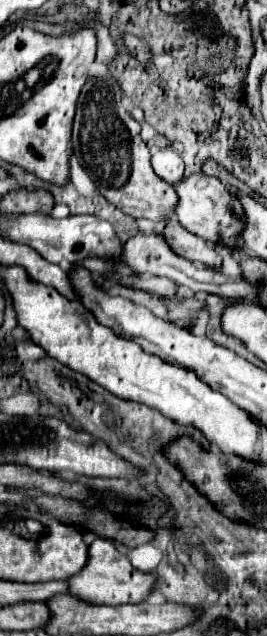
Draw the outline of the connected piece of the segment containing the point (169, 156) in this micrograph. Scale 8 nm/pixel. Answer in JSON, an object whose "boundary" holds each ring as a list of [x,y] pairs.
{"boundary":[[[162,148],[158,154],[152,156],[152,168],[170,186],[174,186],[176,182],[180,182],[180,178],[184,178],[182,158],[174,150],[168,150],[168,148]]]}

